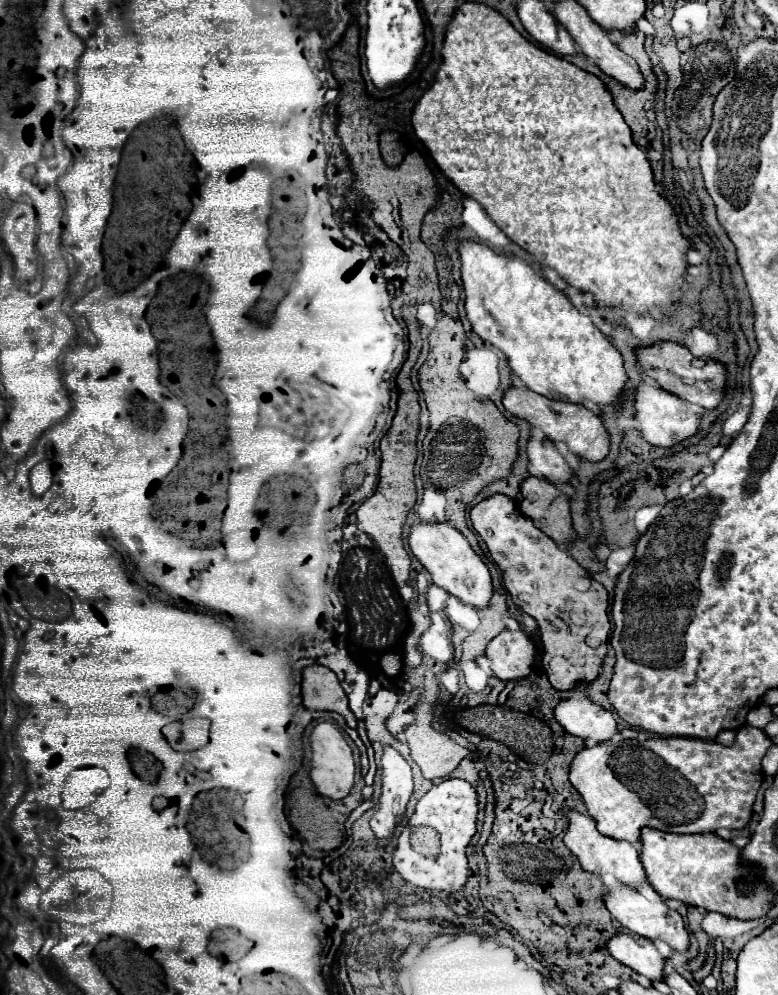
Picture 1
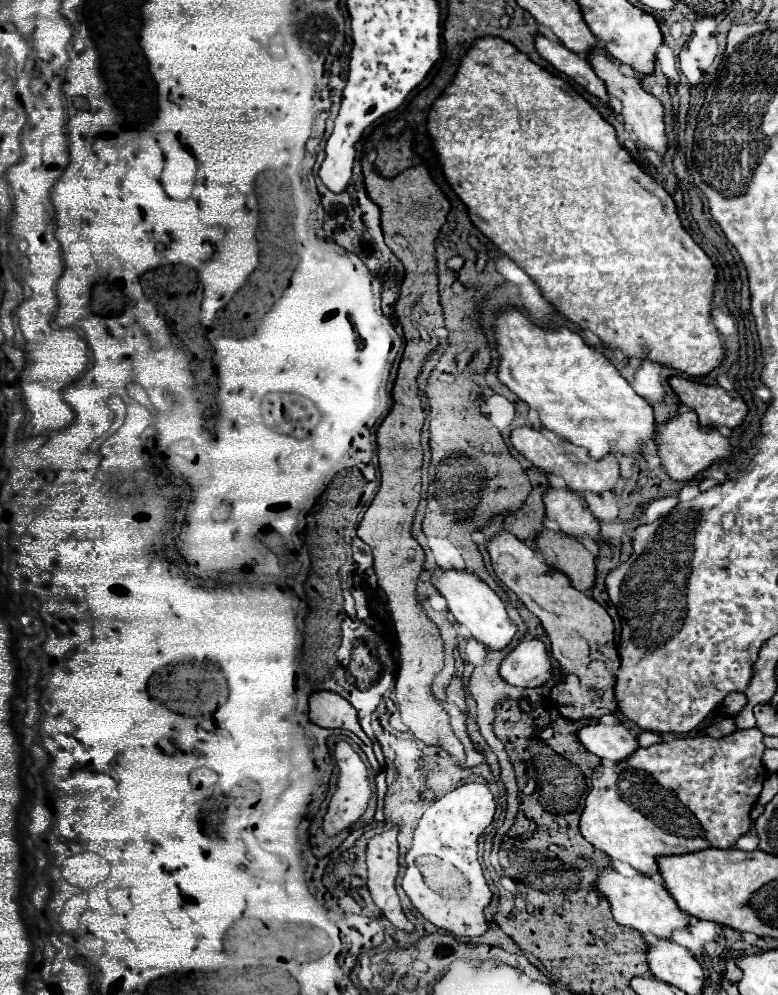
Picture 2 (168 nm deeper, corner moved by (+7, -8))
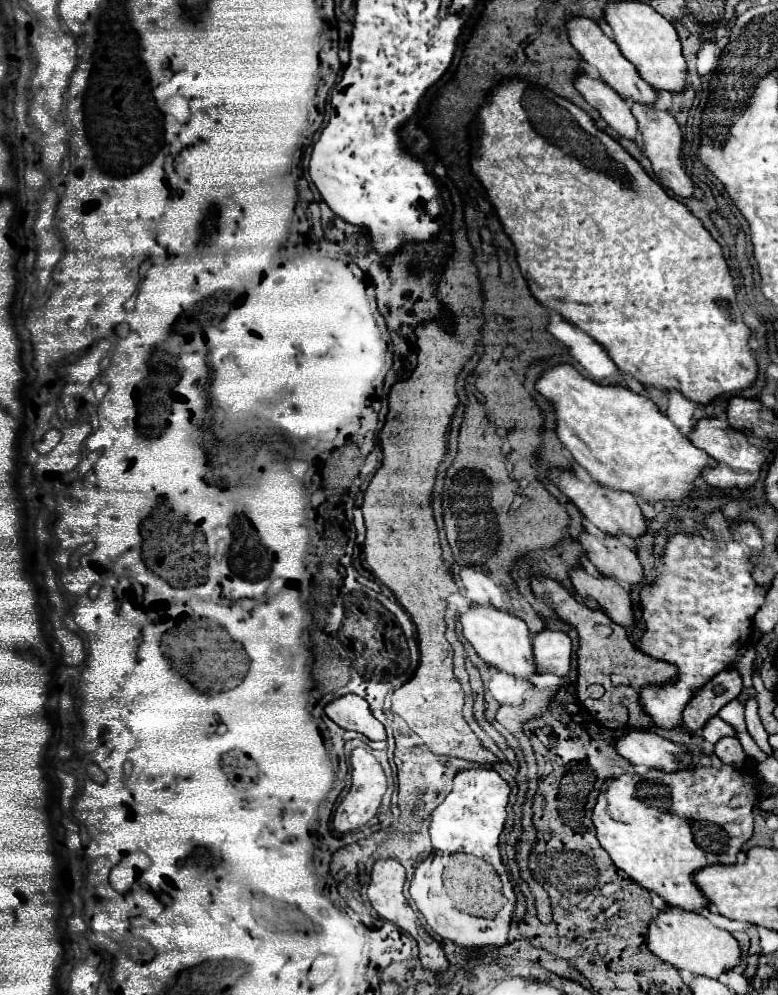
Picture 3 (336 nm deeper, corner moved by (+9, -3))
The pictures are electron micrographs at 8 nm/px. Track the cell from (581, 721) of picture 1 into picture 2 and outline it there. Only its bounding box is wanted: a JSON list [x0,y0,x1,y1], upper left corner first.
[577,724,639,762]

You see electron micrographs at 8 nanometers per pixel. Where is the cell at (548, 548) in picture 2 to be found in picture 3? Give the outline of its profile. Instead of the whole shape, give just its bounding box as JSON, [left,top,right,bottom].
[569,567,633,625]

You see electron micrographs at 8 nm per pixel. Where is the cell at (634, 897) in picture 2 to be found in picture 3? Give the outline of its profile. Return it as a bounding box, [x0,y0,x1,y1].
[643,905,741,979]

